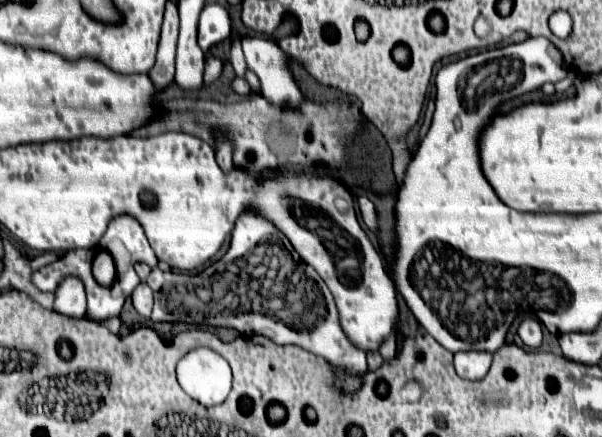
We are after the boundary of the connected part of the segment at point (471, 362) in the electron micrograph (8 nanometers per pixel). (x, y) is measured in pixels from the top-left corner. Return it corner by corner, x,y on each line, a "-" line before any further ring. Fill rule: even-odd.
457,352
455,372
465,380
481,380
491,368
491,354
487,352

